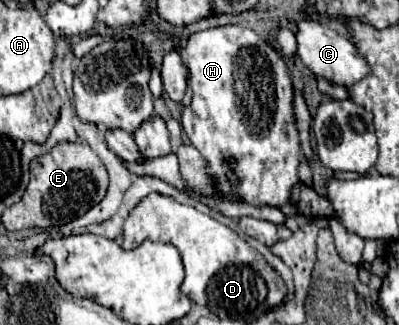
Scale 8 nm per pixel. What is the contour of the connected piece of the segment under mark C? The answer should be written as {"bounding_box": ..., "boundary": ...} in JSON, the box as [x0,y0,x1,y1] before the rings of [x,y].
{"bounding_box":[295,19,369,87],"boundary":[[[313,19],[297,21],[295,35],[297,35],[297,45],[299,45],[297,55],[315,75],[321,75],[321,77],[329,79],[331,83],[345,87],[345,85],[357,83],[359,79],[363,79],[369,73],[369,65],[365,65],[363,57],[355,51],[353,43],[349,43],[345,37],[341,37],[339,33],[335,33],[321,21],[313,21]]]}

